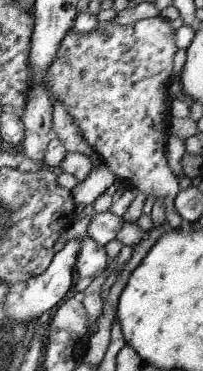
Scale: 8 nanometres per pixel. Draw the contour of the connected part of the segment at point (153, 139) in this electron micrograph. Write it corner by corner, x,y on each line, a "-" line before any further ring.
162,16
125,26
114,25
112,20
99,22
94,30
85,34
71,29
64,36
44,79
51,96
65,105
84,139
120,181
147,196
165,199
165,217
170,230
178,230
184,225
181,215
175,210
175,197
181,190
179,179
172,173
166,159
172,117
169,81
173,72
173,59
179,48
175,33
171,22

